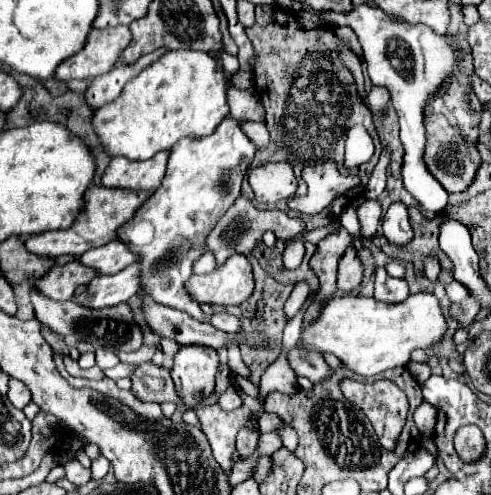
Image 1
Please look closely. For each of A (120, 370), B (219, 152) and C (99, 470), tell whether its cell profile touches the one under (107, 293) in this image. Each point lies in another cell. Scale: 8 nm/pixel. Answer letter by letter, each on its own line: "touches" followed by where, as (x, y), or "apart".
A: apart
B: touches (141, 277)
C: apart

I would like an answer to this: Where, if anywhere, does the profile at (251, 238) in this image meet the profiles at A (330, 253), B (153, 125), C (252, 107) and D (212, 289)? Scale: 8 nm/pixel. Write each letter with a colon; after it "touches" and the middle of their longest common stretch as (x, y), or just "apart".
A: apart
B: apart
C: apart
D: touches (229, 256)

